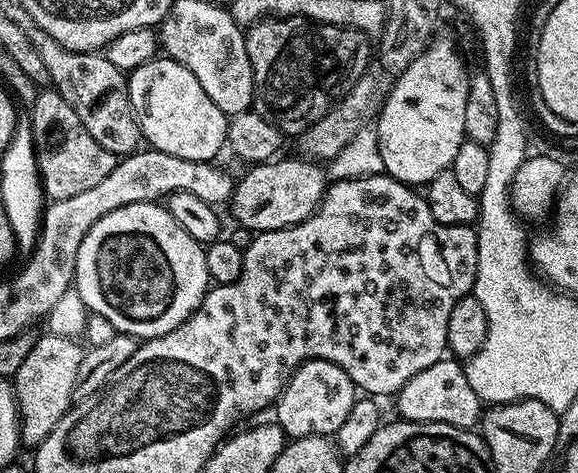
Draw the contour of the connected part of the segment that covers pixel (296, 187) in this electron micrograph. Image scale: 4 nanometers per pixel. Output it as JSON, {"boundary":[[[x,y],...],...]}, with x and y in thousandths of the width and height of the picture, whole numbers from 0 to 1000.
{"boundary":[[[510,328],[498,340],[483,338],[436,347],[429,355],[434,359],[408,381],[400,408],[396,444],[407,457],[408,471],[434,484],[436,495],[479,488],[521,471],[550,444],[552,427],[566,406],[569,376],[557,347]]]}

